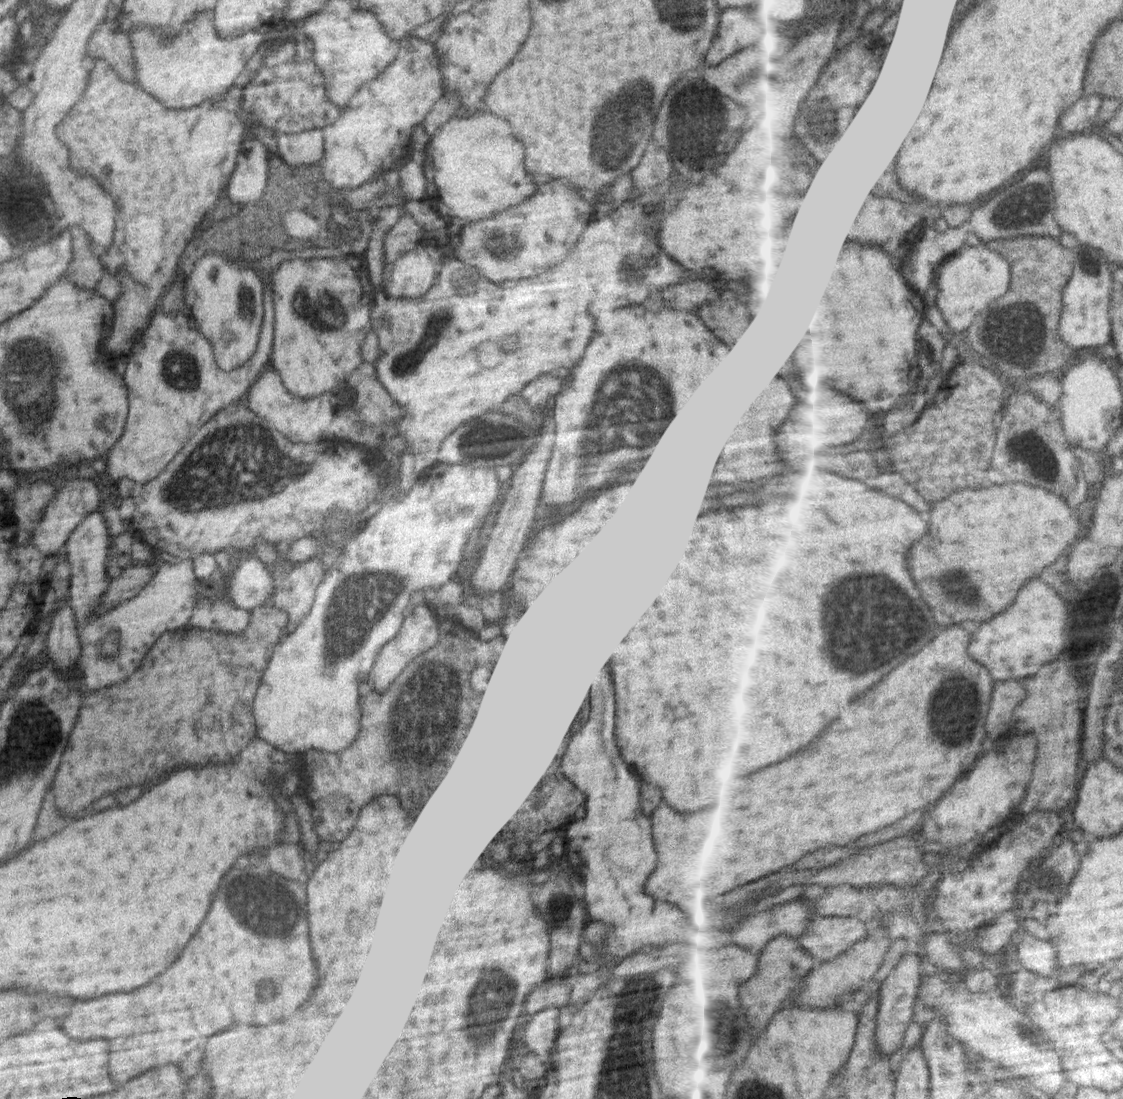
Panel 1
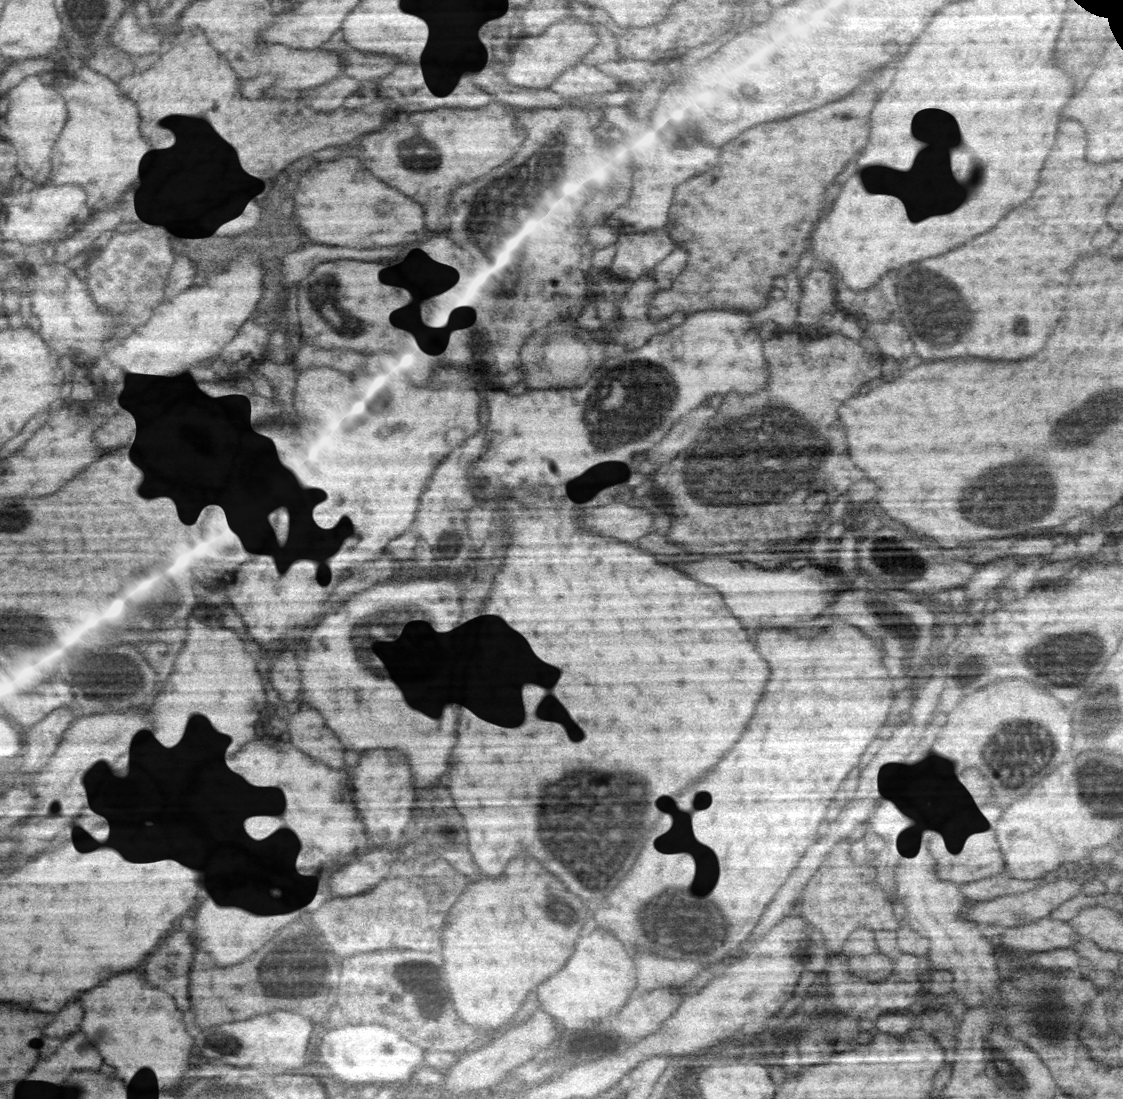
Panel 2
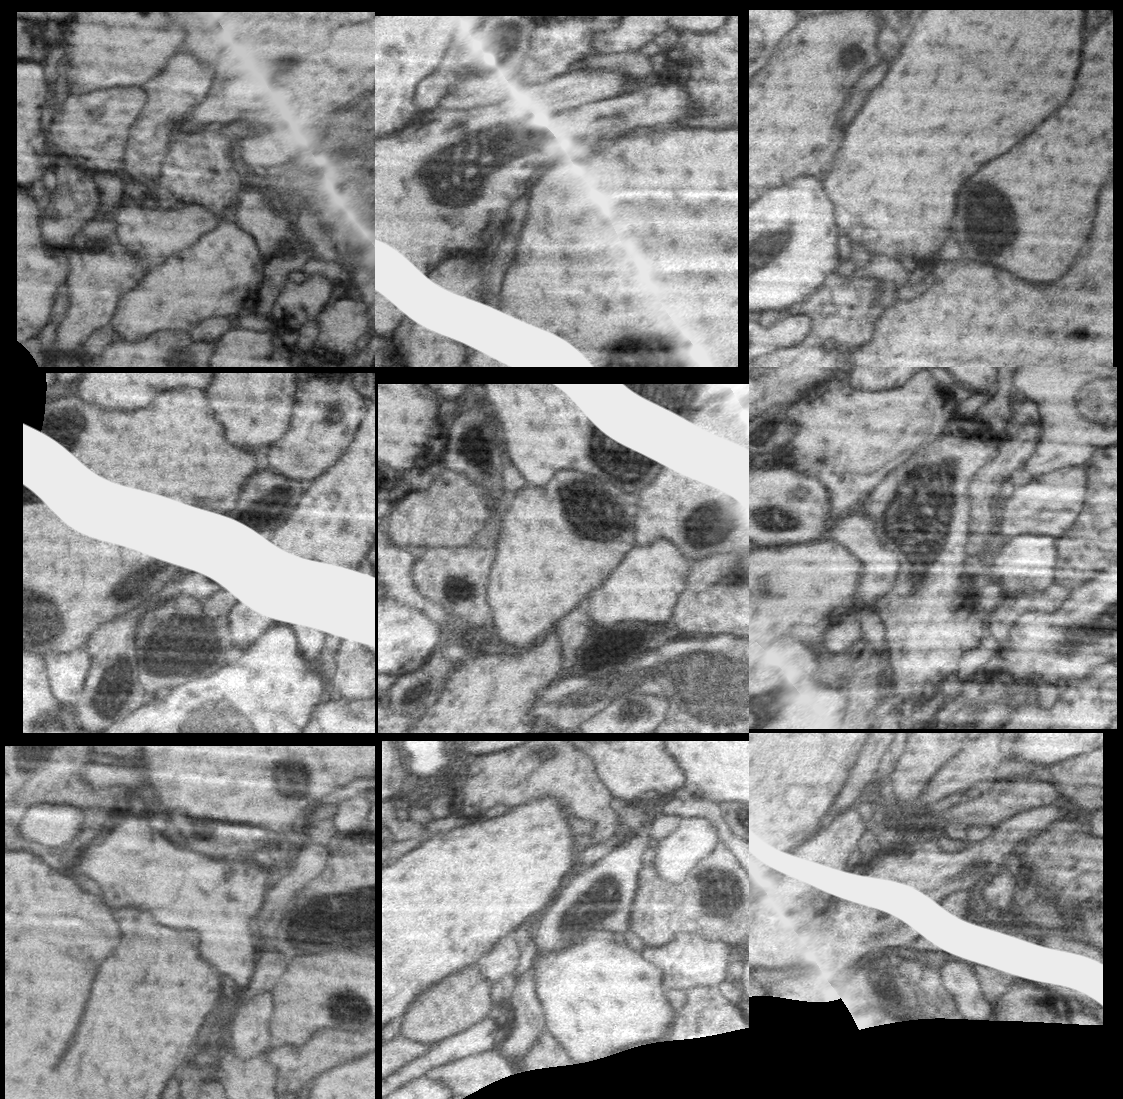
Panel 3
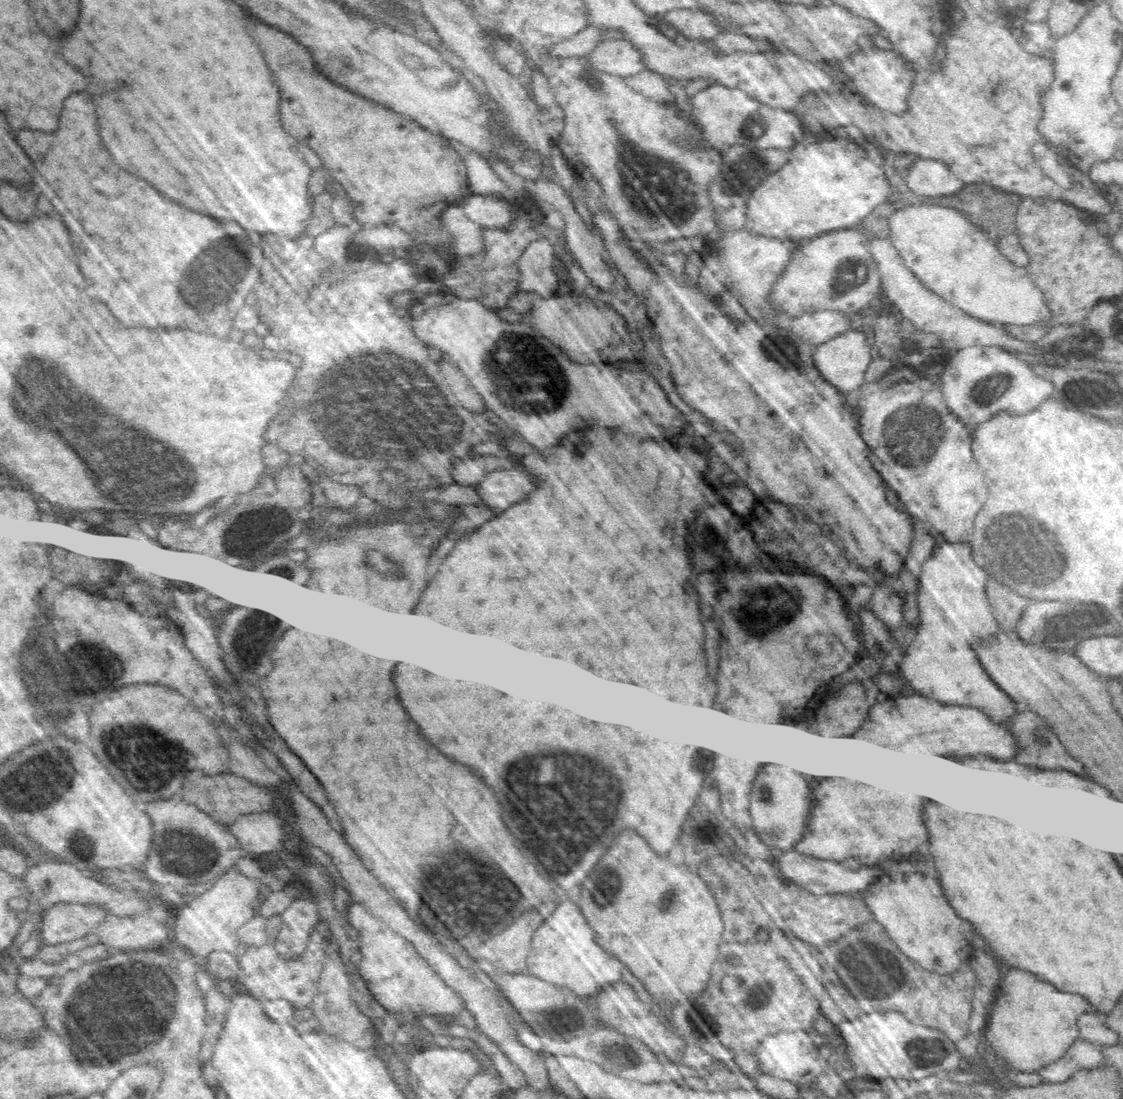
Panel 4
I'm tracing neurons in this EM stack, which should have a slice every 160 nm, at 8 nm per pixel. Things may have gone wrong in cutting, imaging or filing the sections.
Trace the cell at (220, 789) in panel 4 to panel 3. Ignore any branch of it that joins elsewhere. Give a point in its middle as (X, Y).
(295, 1066)

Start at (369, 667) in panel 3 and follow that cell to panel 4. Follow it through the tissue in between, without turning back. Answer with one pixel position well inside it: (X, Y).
(845, 711)

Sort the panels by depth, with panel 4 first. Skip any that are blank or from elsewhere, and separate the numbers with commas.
4, 2, 1, 3

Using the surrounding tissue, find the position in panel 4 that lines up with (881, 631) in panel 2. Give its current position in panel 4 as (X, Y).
(269, 636)

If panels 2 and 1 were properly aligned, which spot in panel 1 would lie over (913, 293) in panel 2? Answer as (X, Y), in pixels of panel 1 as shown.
(238, 880)

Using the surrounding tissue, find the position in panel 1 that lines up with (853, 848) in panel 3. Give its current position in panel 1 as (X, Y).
(957, 842)

